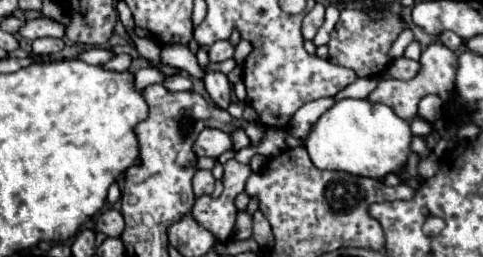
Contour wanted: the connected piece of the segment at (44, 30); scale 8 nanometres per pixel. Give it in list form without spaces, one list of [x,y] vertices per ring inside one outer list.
[[[40,17],[40,19],[26,21],[18,33],[20,33],[20,37],[34,41],[40,37],[64,37],[64,31],[66,31],[64,25],[60,25],[48,17]]]

